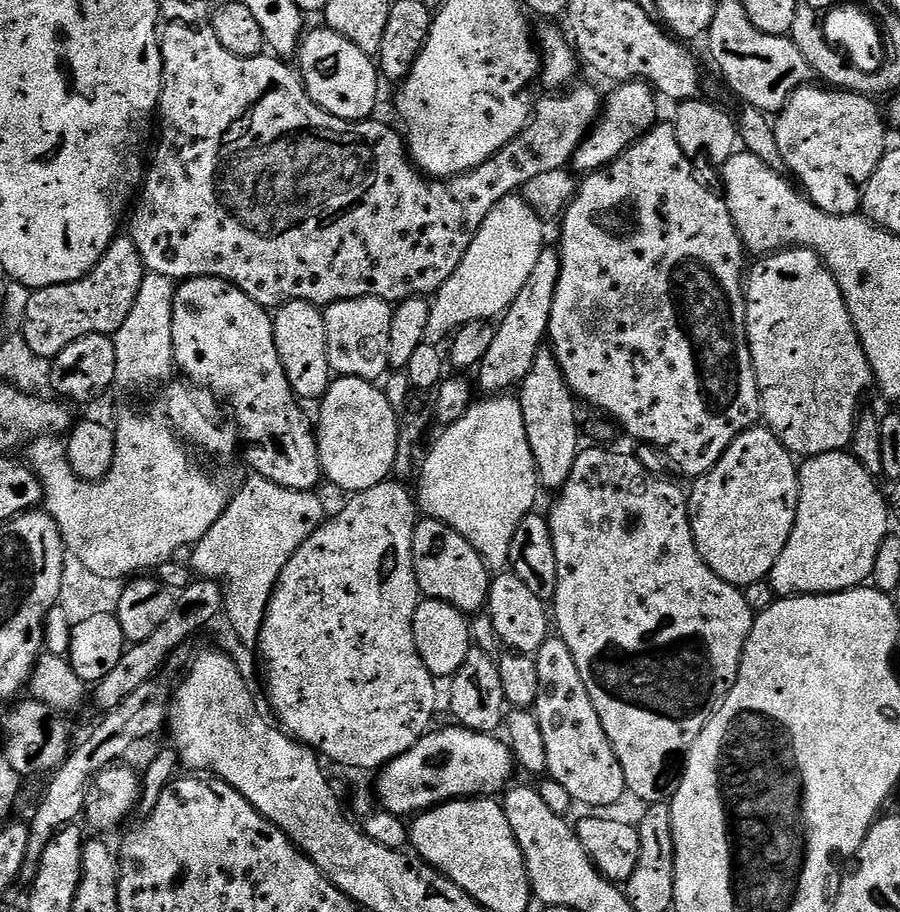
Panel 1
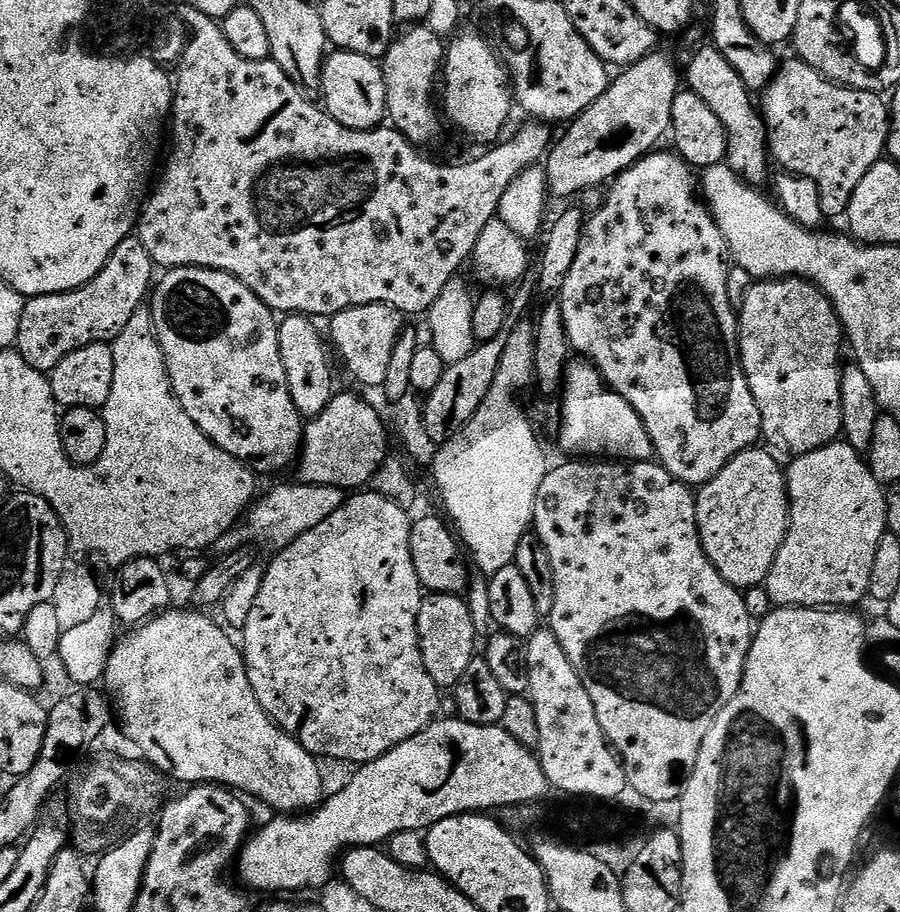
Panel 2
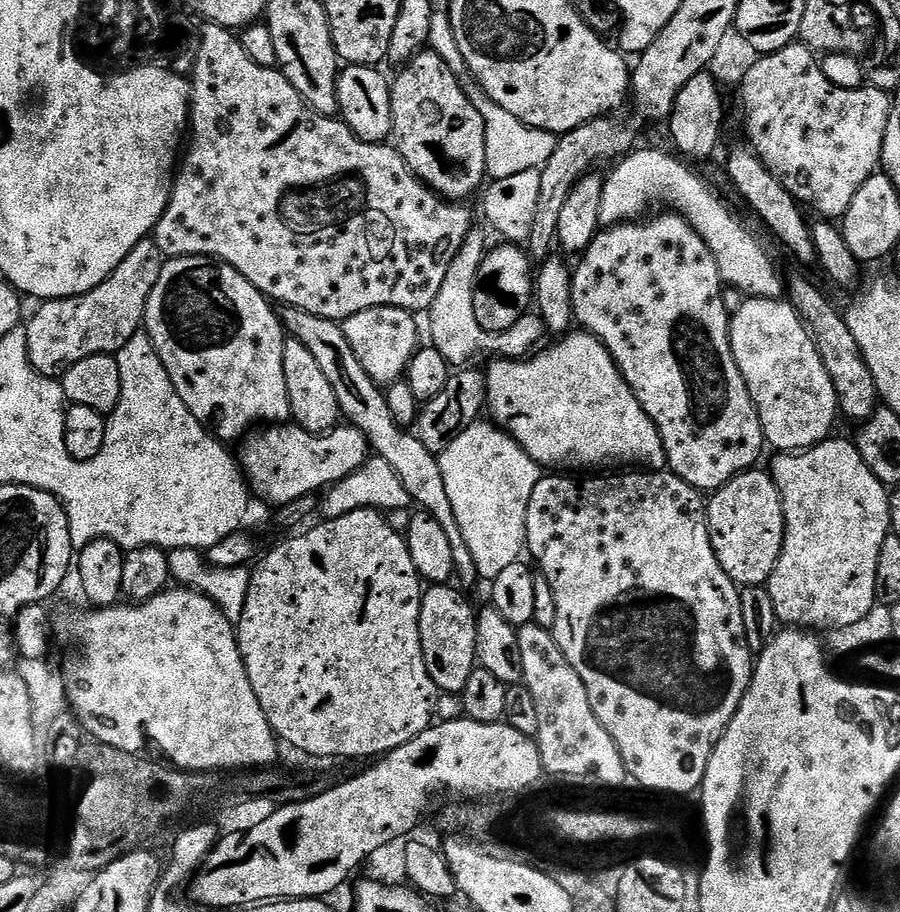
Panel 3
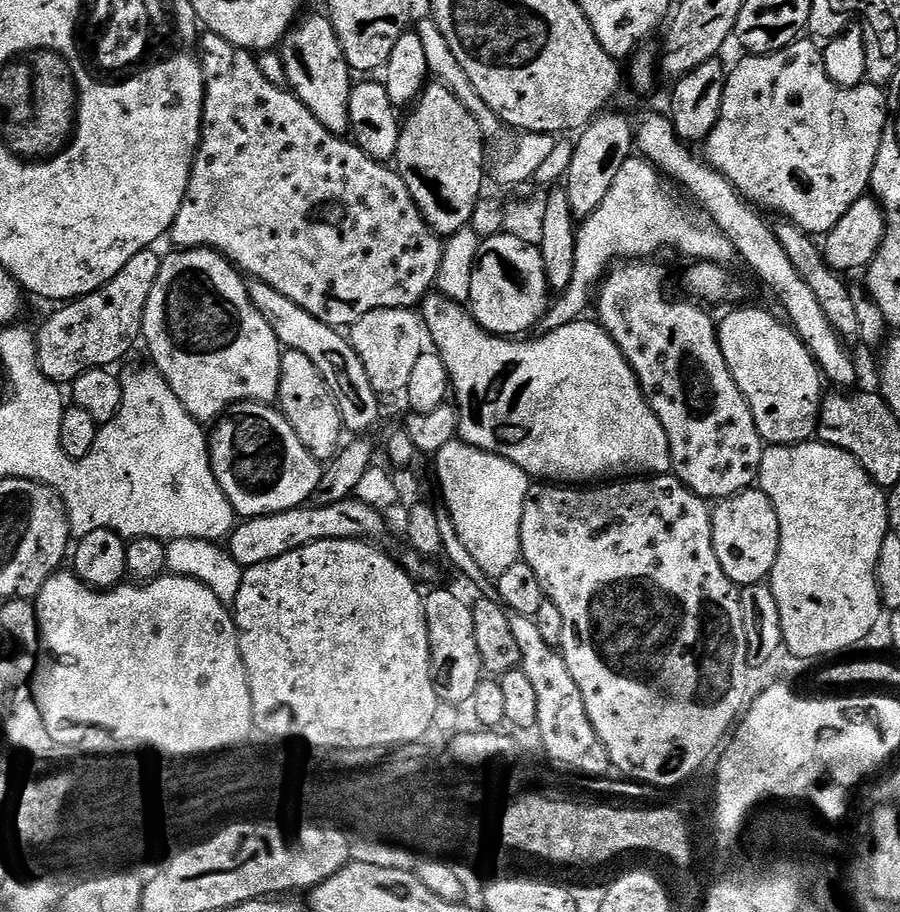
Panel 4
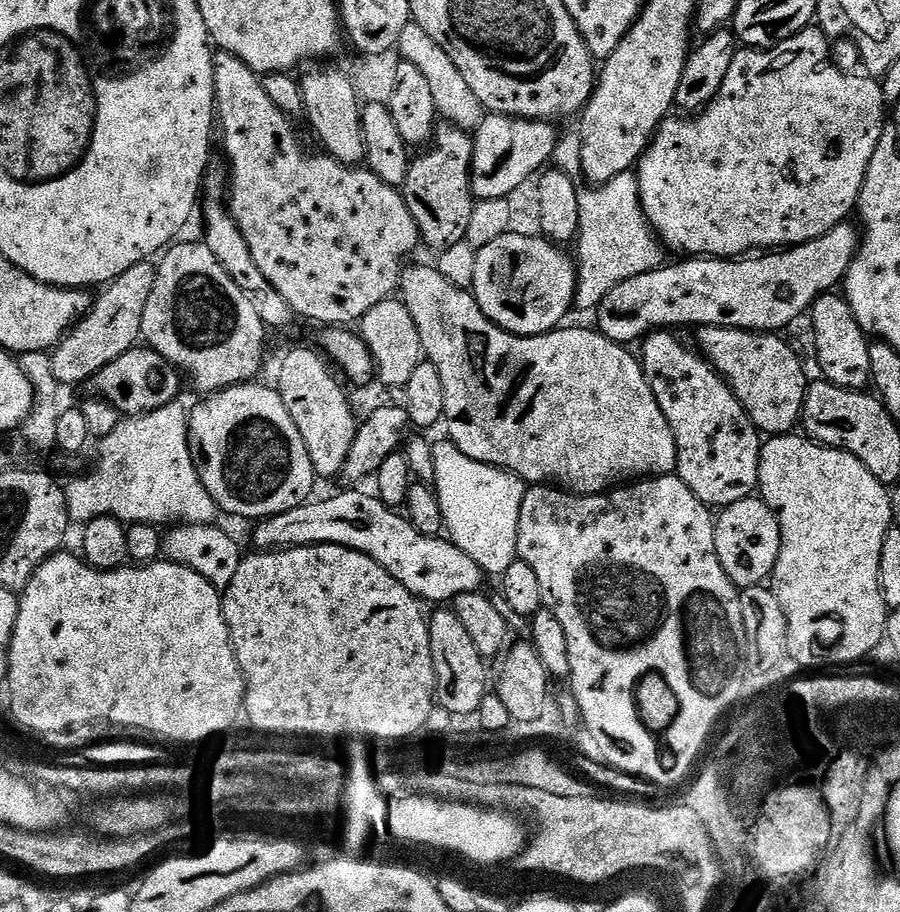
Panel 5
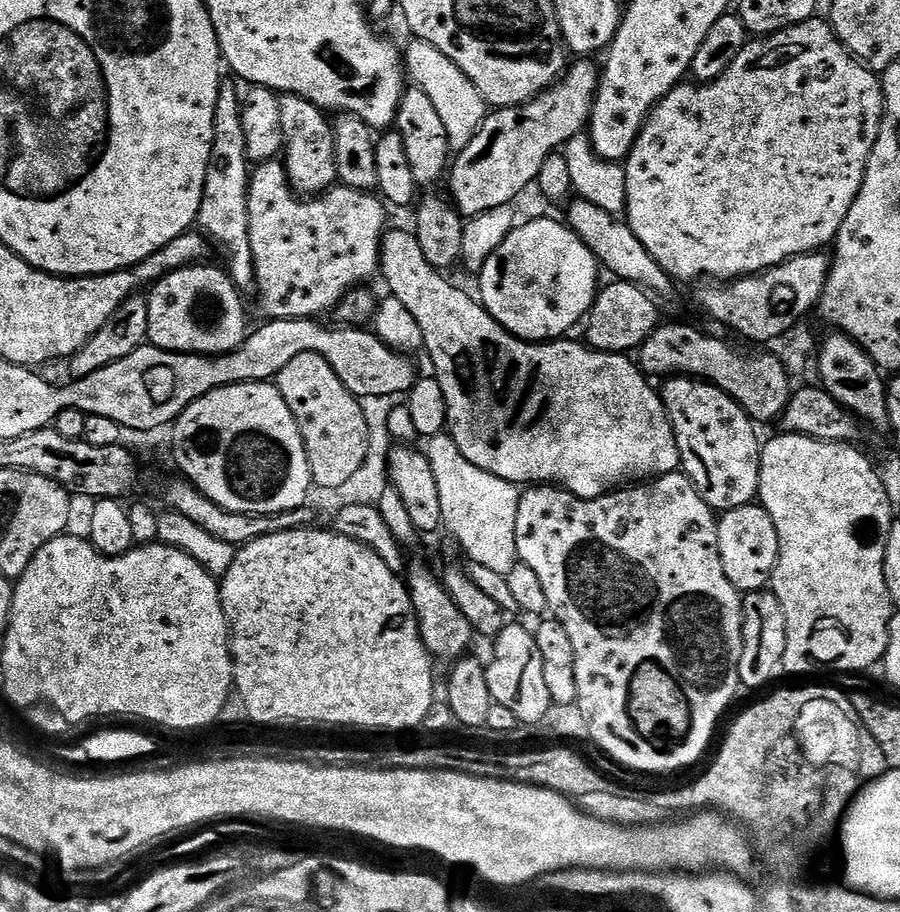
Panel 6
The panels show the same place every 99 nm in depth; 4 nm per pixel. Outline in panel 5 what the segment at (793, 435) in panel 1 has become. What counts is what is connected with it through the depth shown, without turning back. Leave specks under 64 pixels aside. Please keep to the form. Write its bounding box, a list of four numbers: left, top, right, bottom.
[699,328,809,437]

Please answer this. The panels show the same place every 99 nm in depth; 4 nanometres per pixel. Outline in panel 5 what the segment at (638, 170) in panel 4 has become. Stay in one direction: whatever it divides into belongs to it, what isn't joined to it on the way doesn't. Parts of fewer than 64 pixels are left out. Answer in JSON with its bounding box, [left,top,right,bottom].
[575,171,666,313]

